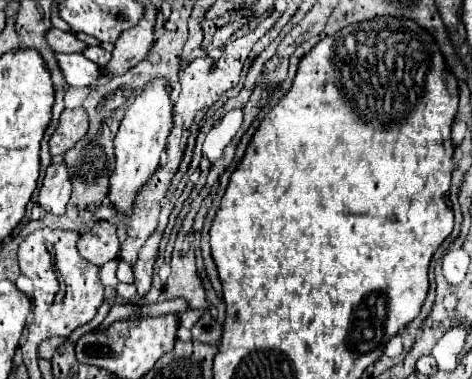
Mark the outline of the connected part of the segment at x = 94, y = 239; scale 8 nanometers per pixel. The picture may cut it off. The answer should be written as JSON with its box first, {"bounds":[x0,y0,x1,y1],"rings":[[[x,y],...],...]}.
{"bounds":[78,221,120,265],"rings":[[[98,221],[86,235],[78,241],[78,253],[94,265],[104,265],[118,257],[120,241],[116,235],[116,225],[108,221]]]}

